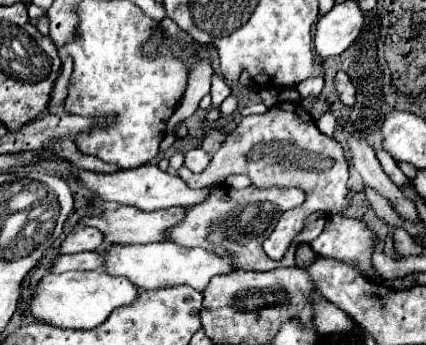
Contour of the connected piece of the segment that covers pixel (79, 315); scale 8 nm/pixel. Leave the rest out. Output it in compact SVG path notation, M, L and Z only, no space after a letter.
M103 270L95 272L65 272L65 274L47 274L37 292L31 298L31 312L35 320L61 326L61 328L95 328L109 318L109 314L121 306L129 306L139 298L139 288L133 286L127 278L109 276Z

